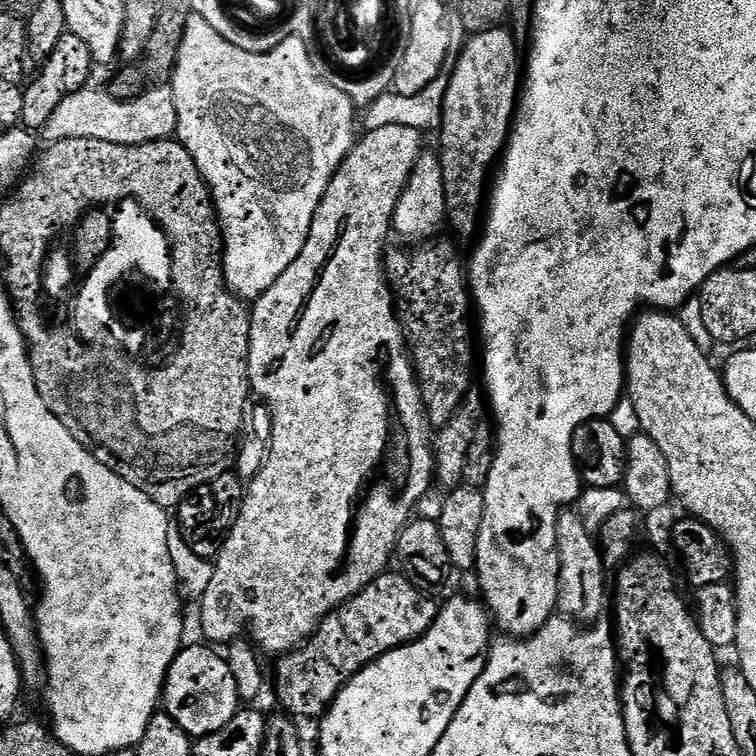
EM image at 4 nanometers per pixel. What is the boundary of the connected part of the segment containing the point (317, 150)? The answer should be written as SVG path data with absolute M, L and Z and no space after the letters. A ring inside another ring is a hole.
M195 14L189 18L184 27L176 59L176 69L172 71L170 87L177 106L175 135L190 154L190 158L194 158L200 171L200 177L208 185L208 191L212 193L212 202L222 229L224 282L241 300L255 302L260 299L263 292L270 290L270 286L274 286L274 282L278 282L280 275L296 261L298 254L302 254L318 206L322 202L334 174L340 169L340 163L347 158L357 139L356 115L358 115L358 109L355 104L352 104L351 98L346 93L338 90L338 87L332 86L316 72L313 57L301 39L287 39L282 45L275 46L268 53L250 53L248 50L240 49L234 42L227 41L222 34L218 34L217 30L214 30L214 27L206 22L206 19Z

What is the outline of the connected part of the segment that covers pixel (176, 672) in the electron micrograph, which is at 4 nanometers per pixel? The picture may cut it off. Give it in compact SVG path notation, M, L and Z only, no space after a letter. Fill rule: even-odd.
M194 644L183 647L172 660L161 691L163 711L192 738L224 729L240 711L242 699L227 659L212 649Z

